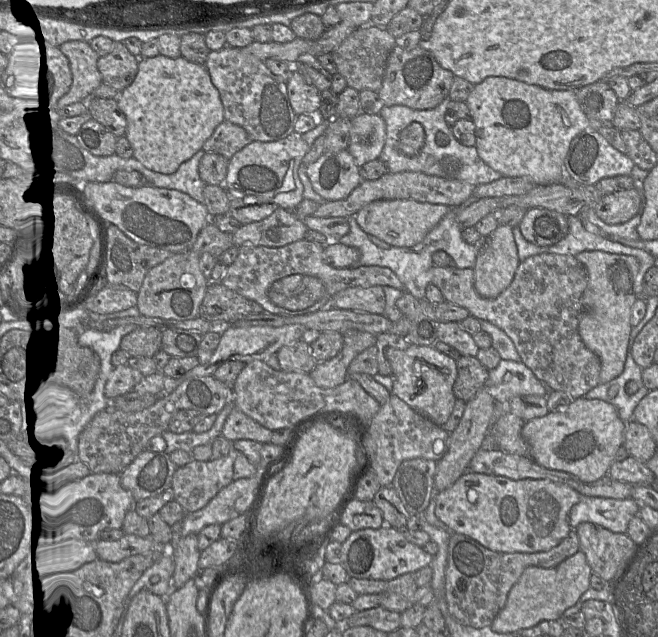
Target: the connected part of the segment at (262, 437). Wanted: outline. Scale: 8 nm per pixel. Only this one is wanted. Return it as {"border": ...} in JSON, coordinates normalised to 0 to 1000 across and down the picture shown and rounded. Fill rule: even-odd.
{"border":[[[354,639],[337,672],[336,684],[347,692],[383,691],[398,697],[410,695],[413,675],[409,675]]]}

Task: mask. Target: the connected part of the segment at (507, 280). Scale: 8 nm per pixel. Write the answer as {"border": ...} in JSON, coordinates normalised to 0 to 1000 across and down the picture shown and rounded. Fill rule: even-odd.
{"border":[[[758,352],[728,388],[720,424],[720,451],[736,468],[754,468],[778,443],[789,418],[778,358]]]}

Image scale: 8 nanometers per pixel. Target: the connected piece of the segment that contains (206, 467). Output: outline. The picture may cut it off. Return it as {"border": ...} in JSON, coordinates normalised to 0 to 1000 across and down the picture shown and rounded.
{"border":[[[357,714],[318,724],[290,722],[269,733],[260,757],[263,785],[283,805],[312,796],[322,782],[354,755]]]}

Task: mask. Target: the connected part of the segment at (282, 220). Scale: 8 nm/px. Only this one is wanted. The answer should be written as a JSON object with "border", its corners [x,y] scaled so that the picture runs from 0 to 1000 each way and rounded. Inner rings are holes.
{"border":[[[422,325],[397,347],[366,353],[353,367],[353,380],[359,388],[381,385],[422,389],[462,375],[467,359],[444,331]]]}

